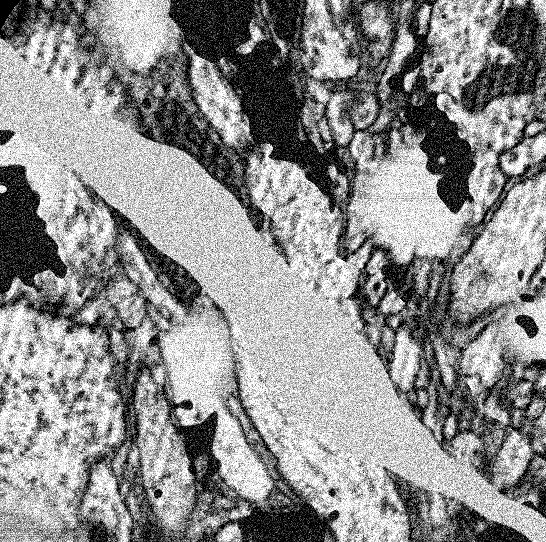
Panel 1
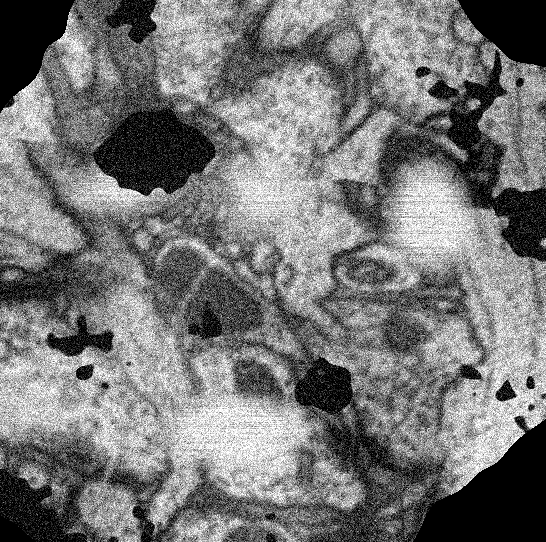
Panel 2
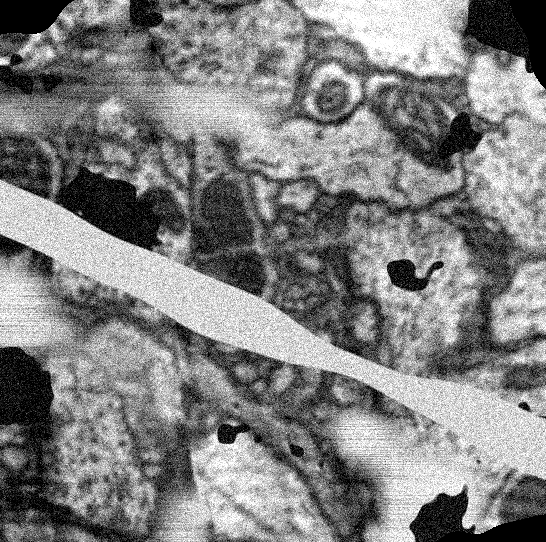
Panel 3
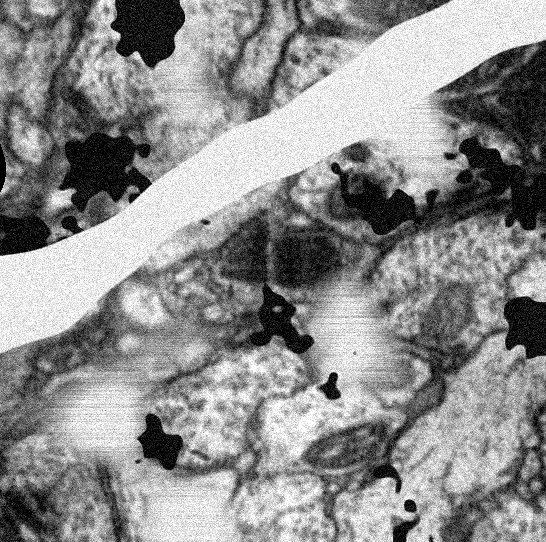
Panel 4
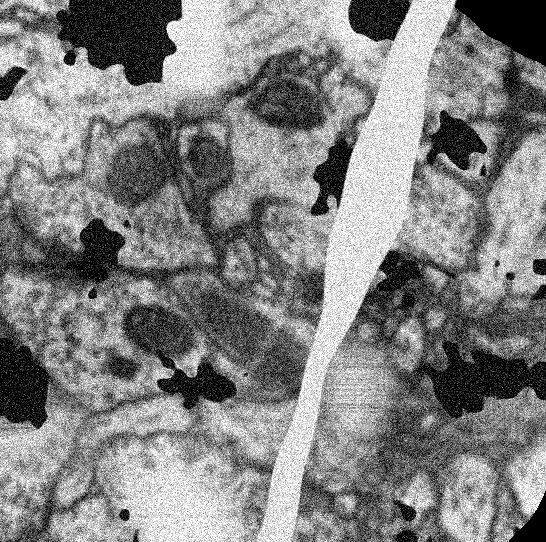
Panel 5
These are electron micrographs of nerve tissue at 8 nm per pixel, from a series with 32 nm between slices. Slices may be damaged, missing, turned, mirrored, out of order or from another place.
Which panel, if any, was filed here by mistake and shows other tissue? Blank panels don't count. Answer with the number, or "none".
1

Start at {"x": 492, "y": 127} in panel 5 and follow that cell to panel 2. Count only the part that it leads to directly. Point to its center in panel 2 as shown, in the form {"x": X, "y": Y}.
{"x": 344, "y": 48}

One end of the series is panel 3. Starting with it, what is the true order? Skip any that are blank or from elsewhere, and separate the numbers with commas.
3, 2, 4, 5

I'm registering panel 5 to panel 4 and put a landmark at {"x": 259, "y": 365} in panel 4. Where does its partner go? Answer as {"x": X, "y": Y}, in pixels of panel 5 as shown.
{"x": 313, "y": 248}

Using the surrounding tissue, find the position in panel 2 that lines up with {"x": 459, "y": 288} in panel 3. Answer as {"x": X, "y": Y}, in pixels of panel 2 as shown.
{"x": 297, "y": 80}

